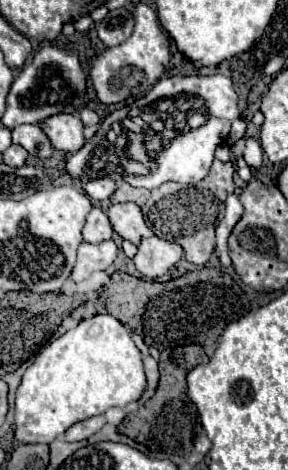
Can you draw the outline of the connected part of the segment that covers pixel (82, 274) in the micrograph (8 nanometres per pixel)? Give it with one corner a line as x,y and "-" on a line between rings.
107,240
107,242
101,242
101,244
83,242
79,246
79,252
77,252
77,264
71,272
71,280
83,282
93,272
107,270
115,262
117,252
119,252
119,248
115,246
113,240

